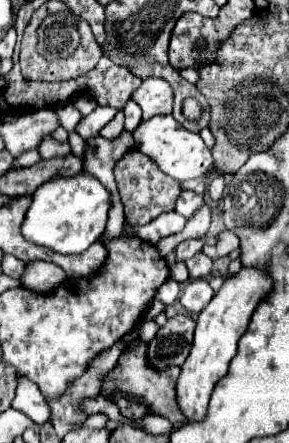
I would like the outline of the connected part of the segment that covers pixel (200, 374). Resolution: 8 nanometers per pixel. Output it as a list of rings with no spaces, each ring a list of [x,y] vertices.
[[[242,267],[236,277],[230,277],[224,281],[222,289],[198,315],[194,343],[188,359],[182,365],[182,371],[176,383],[176,401],[178,401],[180,413],[188,421],[196,423],[206,419],[212,389],[226,375],[228,363],[236,355],[236,343],[248,329],[252,311],[270,289],[272,289],[272,281],[268,279],[268,275],[264,275],[264,271]]]

